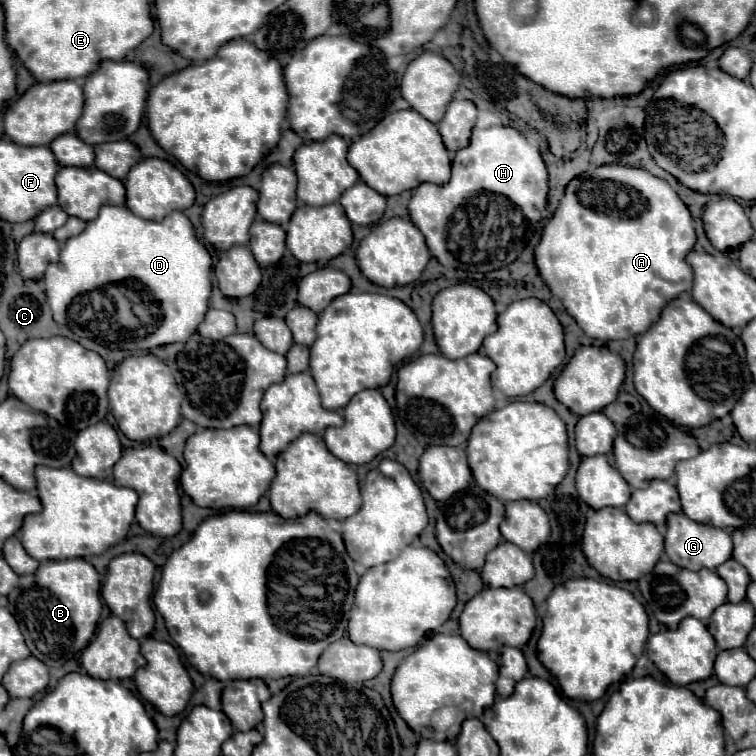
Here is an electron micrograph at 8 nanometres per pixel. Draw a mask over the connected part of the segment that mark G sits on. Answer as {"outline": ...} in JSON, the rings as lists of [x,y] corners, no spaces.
{"outline":[[[679,512],[679,514],[671,514],[671,518],[667,518],[665,552],[671,562],[675,562],[677,566],[681,566],[685,570],[701,570],[701,568],[715,570],[717,566],[721,566],[723,562],[727,562],[731,558],[733,546],[731,546],[731,536],[727,530],[699,524],[691,518],[687,518],[683,512]]]}

